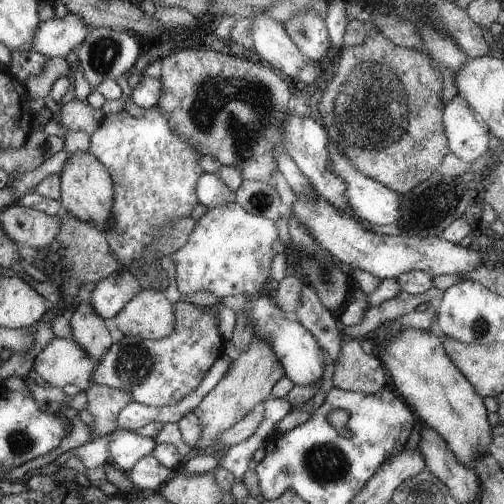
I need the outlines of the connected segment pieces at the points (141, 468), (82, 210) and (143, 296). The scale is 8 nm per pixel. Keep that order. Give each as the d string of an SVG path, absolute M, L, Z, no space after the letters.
M151 455L138 460L126 476L136 489L148 494L158 493L160 486L167 482L173 474L174 472L165 468Z
M74 152L64 164L61 183L61 198L63 210L72 214L82 222L93 223L94 226L107 233L114 230L113 196L114 186L109 170L96 155L88 152Z
M143 289L114 319L124 336L159 340L173 334L176 307L162 291Z

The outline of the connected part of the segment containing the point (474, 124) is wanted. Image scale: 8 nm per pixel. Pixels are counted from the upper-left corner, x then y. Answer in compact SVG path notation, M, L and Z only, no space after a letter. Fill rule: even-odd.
M459 95L443 109L443 124L450 153L463 162L472 164L489 151L489 129L476 120L475 113Z

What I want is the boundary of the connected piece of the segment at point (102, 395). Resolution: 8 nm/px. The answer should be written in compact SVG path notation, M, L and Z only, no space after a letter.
M94 383L85 391L88 400L87 409L92 414L93 427L90 429L90 441L106 436L117 430L117 417L127 405L133 402L129 391L113 389Z

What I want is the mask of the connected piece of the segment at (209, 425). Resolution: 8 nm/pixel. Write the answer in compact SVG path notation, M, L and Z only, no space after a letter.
M253 336L250 348L244 352L240 350L238 357L232 360L232 366L226 372L226 376L216 384L216 387L193 411L201 416L202 423L205 424L205 434L194 447L194 451L209 452L210 446L213 446L226 430L241 422L242 418L245 418L256 404L260 404L264 398L268 398L274 384L284 376L282 368L281 360L278 359L274 348L270 346L270 342Z

